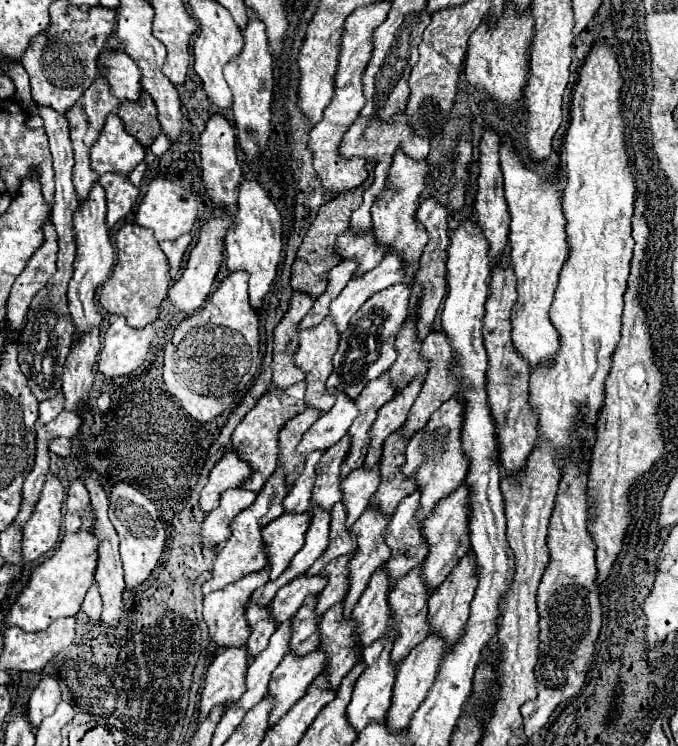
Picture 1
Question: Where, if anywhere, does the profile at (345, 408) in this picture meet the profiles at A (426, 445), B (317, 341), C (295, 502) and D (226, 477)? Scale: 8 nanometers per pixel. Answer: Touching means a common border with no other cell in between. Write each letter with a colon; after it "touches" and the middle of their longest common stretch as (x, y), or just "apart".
A: apart
B: touches (332, 404)
C: touches (312, 451)
D: apart

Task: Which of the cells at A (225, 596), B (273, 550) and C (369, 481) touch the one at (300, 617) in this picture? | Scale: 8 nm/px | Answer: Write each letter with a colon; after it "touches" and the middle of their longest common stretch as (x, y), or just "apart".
A: apart
B: apart
C: apart

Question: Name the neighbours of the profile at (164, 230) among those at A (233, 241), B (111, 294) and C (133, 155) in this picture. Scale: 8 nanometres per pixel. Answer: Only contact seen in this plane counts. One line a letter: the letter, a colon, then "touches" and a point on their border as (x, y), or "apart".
A: apart
B: touches (146, 227)
C: apart

